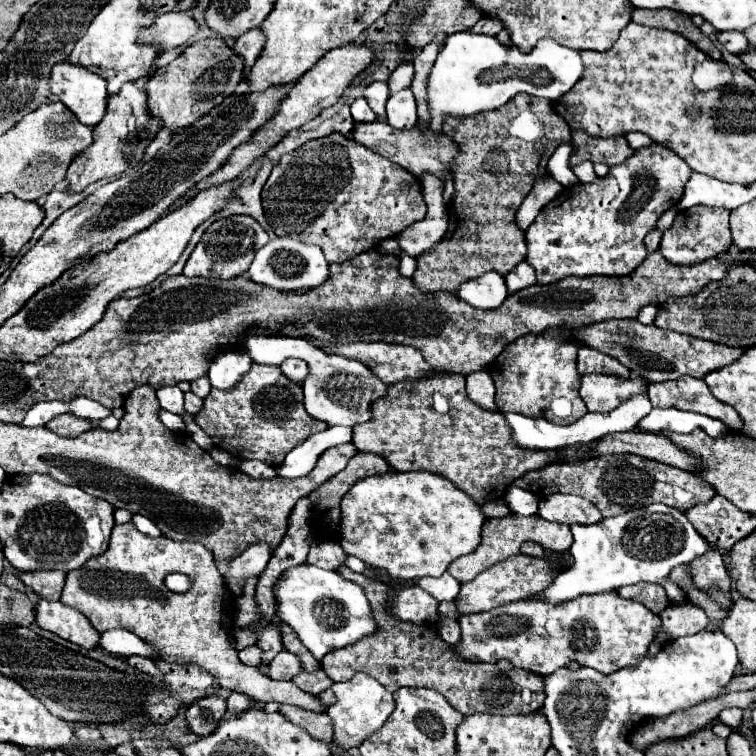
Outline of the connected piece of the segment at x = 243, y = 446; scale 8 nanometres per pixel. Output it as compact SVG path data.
M257 362L251 364L251 370L233 388L211 388L209 396L203 400L201 412L195 416L195 424L205 430L217 448L229 452L233 458L255 458L273 468L281 466L287 452L297 444L327 428L321 420L307 416L299 382L289 380L277 366Z

